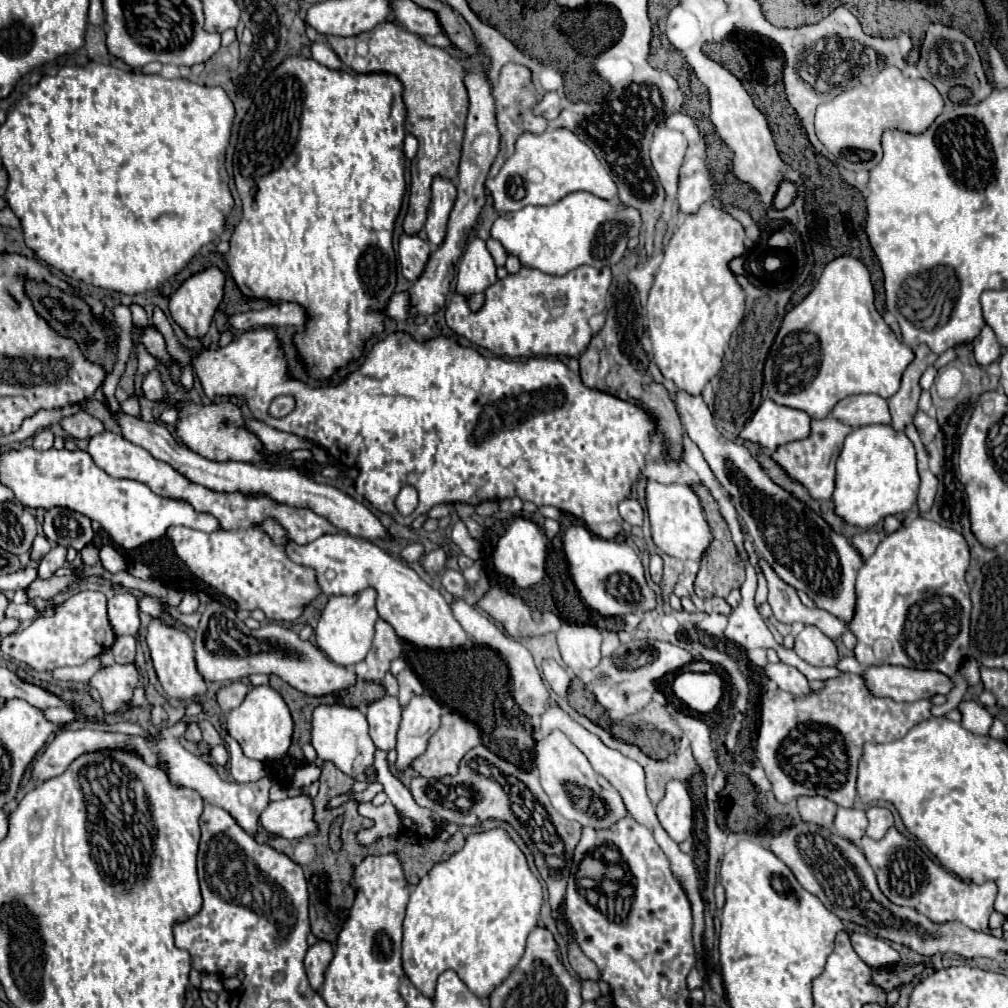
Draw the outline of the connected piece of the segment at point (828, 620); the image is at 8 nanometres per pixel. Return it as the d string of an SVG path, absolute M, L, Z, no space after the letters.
M756 550L758 556L758 566L768 582L768 604L772 606L774 618L784 622L784 624L814 624L826 636L832 640L840 638L842 632L846 632L846 626L830 612L822 608L808 608L800 602L798 594L794 588L790 588L774 570L772 566L762 558L762 554Z

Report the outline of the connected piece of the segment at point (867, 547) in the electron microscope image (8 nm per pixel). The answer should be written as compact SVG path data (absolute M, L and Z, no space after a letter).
M864 530L852 538L852 546L858 550L862 560L866 560L874 554L878 542L880 542L880 534L876 530Z

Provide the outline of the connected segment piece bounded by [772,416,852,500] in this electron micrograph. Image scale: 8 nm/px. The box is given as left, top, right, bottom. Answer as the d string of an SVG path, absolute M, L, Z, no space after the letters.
M828 416L824 420L812 420L810 434L804 440L794 440L788 444L778 446L772 452L772 458L784 468L784 472L794 480L800 482L814 500L830 500L834 492L834 460L842 450L842 440L852 432L850 426L842 424L840 420Z

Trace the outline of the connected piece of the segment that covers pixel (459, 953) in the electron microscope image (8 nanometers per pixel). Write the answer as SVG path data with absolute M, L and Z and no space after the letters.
M502 828L470 834L460 852L446 862L434 864L434 868L416 884L416 888L412 888L404 918L404 972L426 998L434 998L436 980L446 970L454 970L474 996L488 998L524 956L526 938L538 926L540 908L542 886L530 872L526 856L510 840L510 836Z

